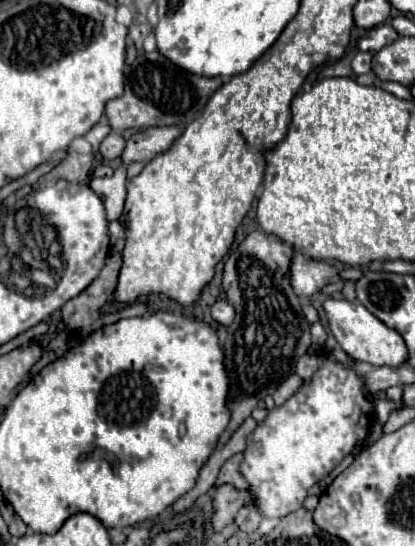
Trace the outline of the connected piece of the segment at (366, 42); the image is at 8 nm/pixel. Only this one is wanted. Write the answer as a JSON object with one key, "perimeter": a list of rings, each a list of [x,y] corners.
{"perimeter":[[[384,23],[384,25],[378,25],[378,27],[374,27],[374,29],[368,29],[366,35],[358,41],[358,49],[360,49],[360,51],[376,53],[376,51],[380,51],[384,45],[392,43],[394,39],[398,39],[398,33],[390,27],[390,23]]]}

